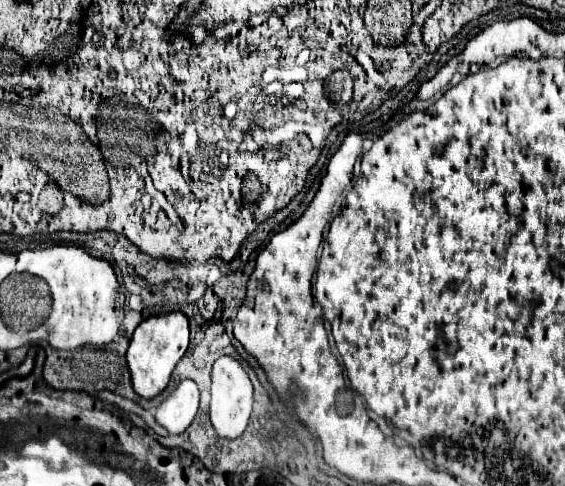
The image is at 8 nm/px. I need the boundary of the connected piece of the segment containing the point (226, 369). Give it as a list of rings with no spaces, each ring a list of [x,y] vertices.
[[[221,357],[215,361],[211,377],[211,399],[215,393],[227,393],[227,417],[211,417],[209,413],[209,419],[219,437],[237,439],[249,423],[253,405],[253,385],[249,375],[237,359]]]

